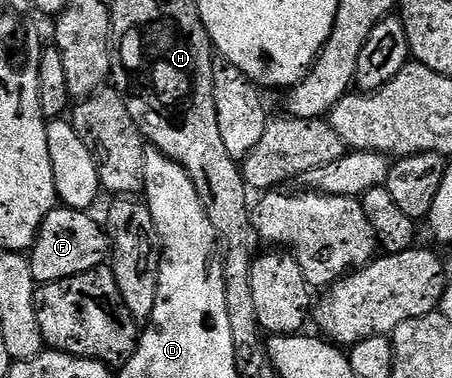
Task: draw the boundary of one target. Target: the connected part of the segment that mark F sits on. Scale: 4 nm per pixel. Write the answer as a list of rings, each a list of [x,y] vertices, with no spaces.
[[[57,206],[47,215],[35,243],[29,249],[29,259],[36,285],[52,284],[77,274],[100,267],[108,259],[109,241],[102,223],[91,217],[92,213],[77,208]]]

